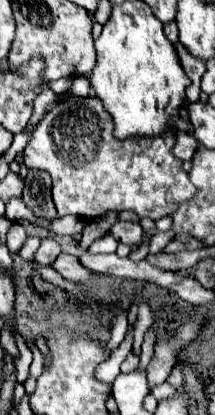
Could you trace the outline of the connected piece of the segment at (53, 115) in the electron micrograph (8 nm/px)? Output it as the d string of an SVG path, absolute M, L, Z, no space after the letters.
M75 97L69 103L71 105L53 105L45 113L23 153L25 165L29 169L45 169L51 173L51 193L59 217L77 215L89 221L99 219L109 211L135 211L139 217L149 217L157 221L165 215L175 213L175 207L179 207L179 203L189 201L189 197L195 197L197 191L195 185L191 185L189 181L189 173L181 167L183 161L173 155L173 129L167 129L157 137L117 139L113 135L113 121L97 97Z

